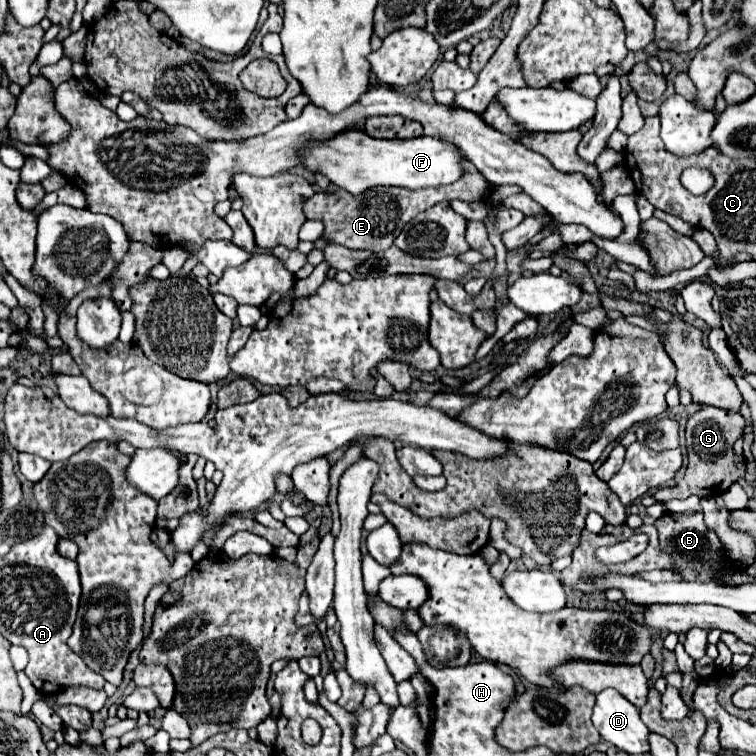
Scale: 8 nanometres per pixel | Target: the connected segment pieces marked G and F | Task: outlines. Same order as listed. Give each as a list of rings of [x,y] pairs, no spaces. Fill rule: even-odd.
[[[702,405],[694,415],[690,415],[686,423],[686,449],[688,449],[688,469],[684,473],[684,479],[676,483],[674,487],[664,487],[654,493],[658,501],[670,501],[670,499],[686,499],[690,495],[698,497],[718,497],[724,493],[734,481],[744,477],[744,463],[738,465],[732,443],[742,435],[744,429],[744,417],[740,413],[726,413],[724,409]]]
[[[352,125],[350,129],[338,133],[338,137],[332,137],[324,145],[310,145],[310,149],[302,151],[302,165],[308,167],[310,171],[320,171],[324,173],[334,185],[346,189],[352,195],[358,195],[370,187],[378,185],[396,185],[396,187],[406,187],[406,189],[422,189],[422,187],[438,187],[438,185],[448,185],[452,181],[458,181],[464,175],[462,163],[466,157],[448,141],[420,135],[416,139],[372,139],[364,131],[358,129],[360,125]]]

